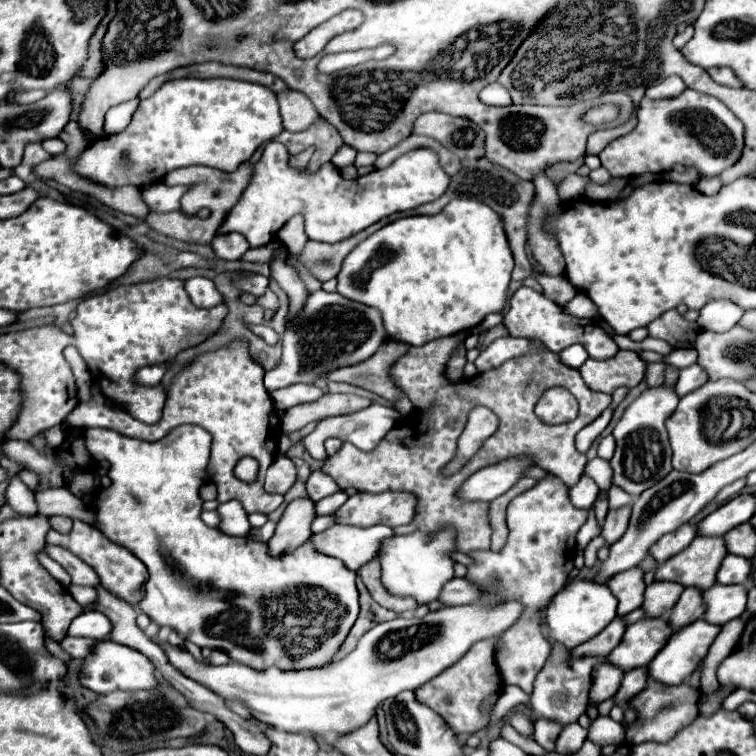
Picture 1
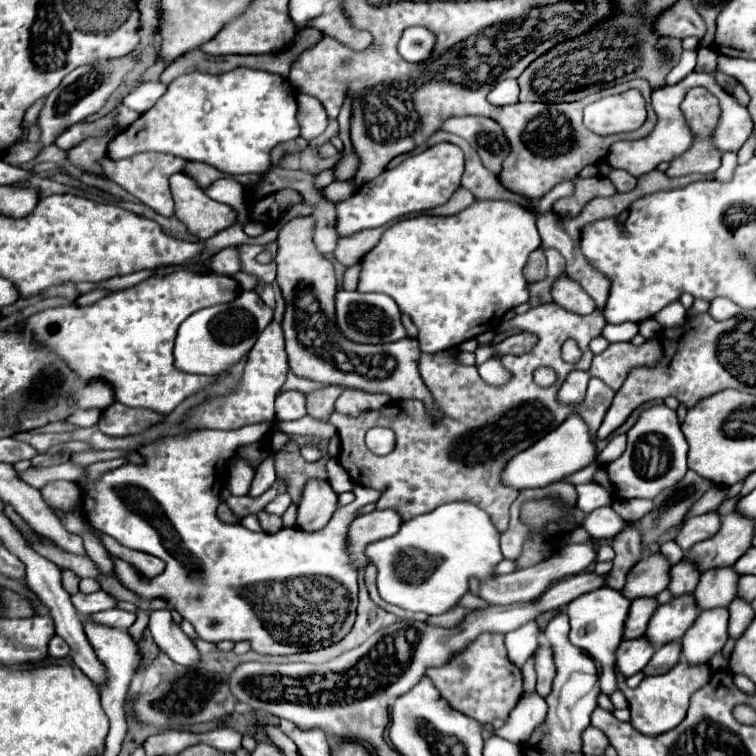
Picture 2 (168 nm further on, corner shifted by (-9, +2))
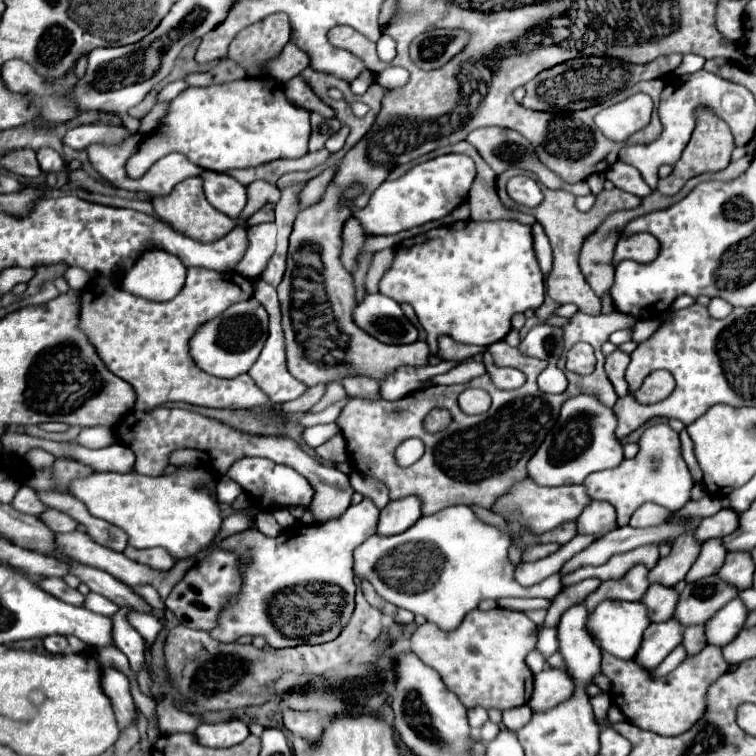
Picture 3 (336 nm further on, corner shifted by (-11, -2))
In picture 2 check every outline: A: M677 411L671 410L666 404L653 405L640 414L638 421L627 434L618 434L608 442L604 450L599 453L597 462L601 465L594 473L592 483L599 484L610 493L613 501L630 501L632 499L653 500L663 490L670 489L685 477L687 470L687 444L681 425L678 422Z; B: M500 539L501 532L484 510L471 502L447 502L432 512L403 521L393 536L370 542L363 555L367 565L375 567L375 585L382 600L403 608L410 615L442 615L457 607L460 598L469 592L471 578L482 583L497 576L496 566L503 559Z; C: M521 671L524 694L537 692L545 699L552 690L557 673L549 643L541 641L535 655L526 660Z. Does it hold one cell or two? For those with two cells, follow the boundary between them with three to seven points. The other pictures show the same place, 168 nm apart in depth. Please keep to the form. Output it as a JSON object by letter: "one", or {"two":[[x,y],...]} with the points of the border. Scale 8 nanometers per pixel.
{"A":{"two":[[627,434],[626,447],[623,452],[607,464],[601,465]]},"B":"one","C":{"two":[[535,655],[535,673],[535,691]]}}

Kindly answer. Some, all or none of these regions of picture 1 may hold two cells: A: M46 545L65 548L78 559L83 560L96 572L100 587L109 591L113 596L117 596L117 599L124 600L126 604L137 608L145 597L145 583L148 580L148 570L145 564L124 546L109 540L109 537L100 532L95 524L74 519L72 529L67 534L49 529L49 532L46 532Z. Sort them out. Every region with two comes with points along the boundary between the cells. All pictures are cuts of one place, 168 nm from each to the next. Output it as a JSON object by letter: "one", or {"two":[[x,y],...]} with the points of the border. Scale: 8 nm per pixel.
{"A":"one"}

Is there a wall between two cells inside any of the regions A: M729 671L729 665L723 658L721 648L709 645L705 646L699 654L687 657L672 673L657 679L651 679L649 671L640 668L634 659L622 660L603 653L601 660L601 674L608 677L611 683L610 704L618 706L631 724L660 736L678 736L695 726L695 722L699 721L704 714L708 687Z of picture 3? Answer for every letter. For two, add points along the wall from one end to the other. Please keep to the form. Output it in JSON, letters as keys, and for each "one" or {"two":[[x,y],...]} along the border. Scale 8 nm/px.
{"A":"one"}

